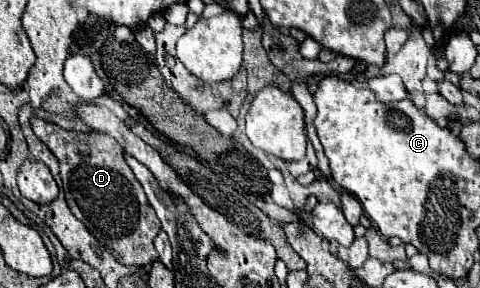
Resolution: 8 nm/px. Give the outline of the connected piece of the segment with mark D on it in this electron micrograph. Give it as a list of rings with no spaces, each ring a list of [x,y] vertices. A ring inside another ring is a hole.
[[[38,117],[32,119],[32,129],[36,137],[58,157],[66,201],[86,229],[122,265],[146,267],[156,261],[158,253],[154,249],[154,237],[160,233],[160,221],[150,207],[142,185],[124,161],[124,149],[116,143],[116,139],[100,131],[92,131],[90,135],[64,131]]]

